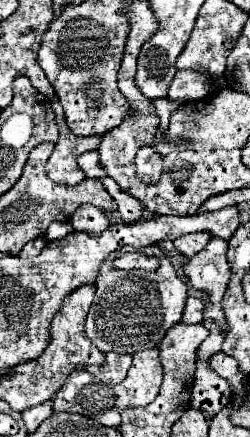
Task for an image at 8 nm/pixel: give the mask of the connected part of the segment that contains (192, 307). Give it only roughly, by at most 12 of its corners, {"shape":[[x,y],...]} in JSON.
{"shape":[[187,299],[183,323],[203,323],[205,303]]}

